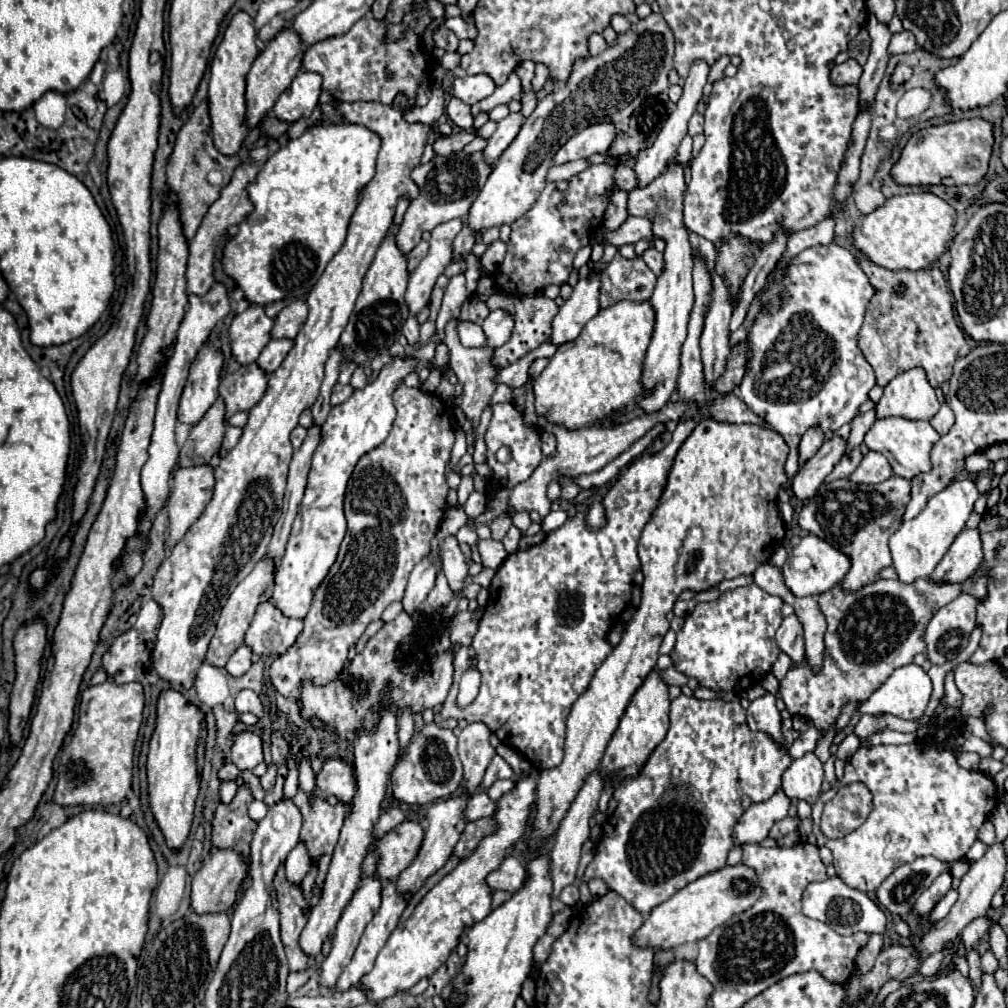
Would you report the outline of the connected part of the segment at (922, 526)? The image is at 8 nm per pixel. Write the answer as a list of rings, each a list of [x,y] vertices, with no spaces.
[[[961,478],[953,480],[947,488],[937,492],[927,500],[927,506],[913,518],[901,524],[901,528],[891,536],[889,548],[893,554],[893,568],[899,576],[899,582],[913,584],[917,578],[927,578],[933,568],[941,562],[957,534],[965,528],[973,512],[973,504],[979,498],[979,490],[973,480]]]

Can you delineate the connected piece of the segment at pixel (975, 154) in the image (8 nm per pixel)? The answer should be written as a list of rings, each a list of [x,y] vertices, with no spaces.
[[[969,118],[959,122],[949,122],[943,126],[923,128],[913,134],[901,152],[899,162],[893,166],[891,174],[897,184],[903,186],[961,186],[977,184],[985,178],[989,170],[989,160],[993,152],[993,124],[983,118]]]

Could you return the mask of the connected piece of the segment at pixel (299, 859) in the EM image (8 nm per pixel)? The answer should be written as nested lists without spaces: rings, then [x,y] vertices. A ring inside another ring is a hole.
[[[297,844],[297,846],[289,852],[289,856],[287,856],[287,860],[285,860],[287,880],[289,880],[293,886],[299,886],[301,880],[307,876],[309,870],[311,870],[311,858],[309,858],[305,846]]]

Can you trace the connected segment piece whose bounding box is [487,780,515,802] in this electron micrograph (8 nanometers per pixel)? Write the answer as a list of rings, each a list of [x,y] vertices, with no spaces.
[[[497,780],[497,782],[487,790],[487,796],[489,796],[493,802],[497,802],[497,800],[499,800],[505,792],[509,792],[513,786],[515,786],[513,780]]]

